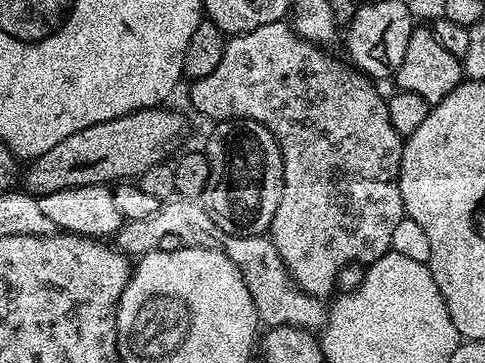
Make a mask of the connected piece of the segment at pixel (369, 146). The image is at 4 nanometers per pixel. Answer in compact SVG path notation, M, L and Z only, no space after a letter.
M286 20L268 22L268 26L256 26L256 30L243 32L240 36L232 36L227 39L224 46L224 58L220 58L220 66L212 70L204 78L193 81L190 88L190 104L202 116L207 116L210 122L223 120L255 120L266 127L278 140L278 149L282 155L282 193L280 194L280 206L276 206L276 214L272 214L272 222L268 229L270 241L280 252L280 258L288 270L288 274L294 279L294 284L302 292L309 296L326 298L326 295L334 288L338 280L338 272L345 270L349 264L362 264L369 266L376 262L385 252L391 251L392 233L404 217L404 202L400 198L400 186L398 175L400 174L400 162L402 161L402 146L404 138L396 134L396 128L392 122L388 122L388 106L383 93L378 93L375 81L369 76L362 75L357 68L349 63L341 64L329 56L325 47L313 44L310 40L304 40Z

